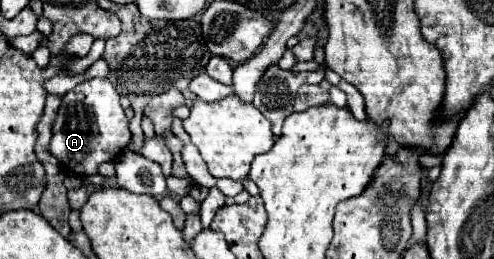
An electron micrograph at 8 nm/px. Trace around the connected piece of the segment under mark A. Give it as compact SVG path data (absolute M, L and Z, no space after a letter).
M100 77L76 85L62 97L52 133L54 135L50 141L50 153L56 155L68 171L80 177L96 175L98 167L106 161L114 161L132 139L118 91L108 79Z

